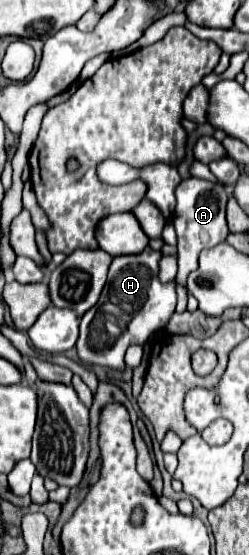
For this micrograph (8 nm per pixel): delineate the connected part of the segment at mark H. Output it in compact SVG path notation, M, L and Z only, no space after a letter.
M146 246L140 254L116 256L110 264L108 282L100 294L100 300L90 308L80 322L78 356L86 364L100 364L106 368L124 370L124 354L130 344L144 344L148 336L162 330L176 306L174 280L162 284L158 278L158 262L162 252Z

